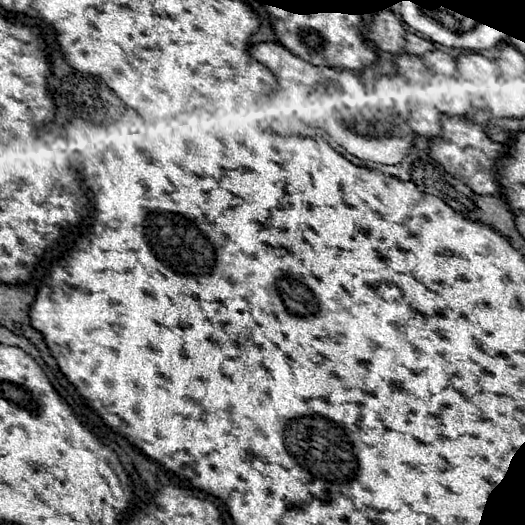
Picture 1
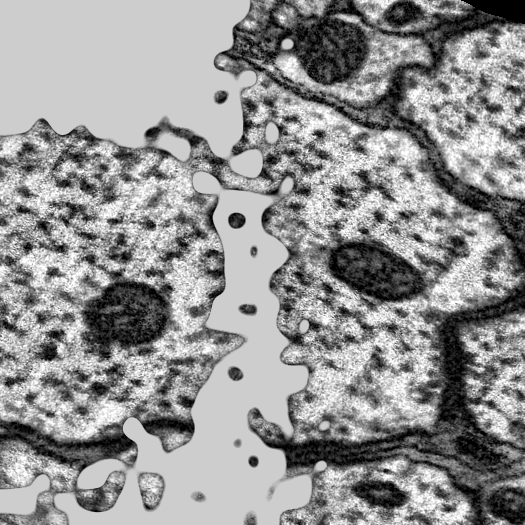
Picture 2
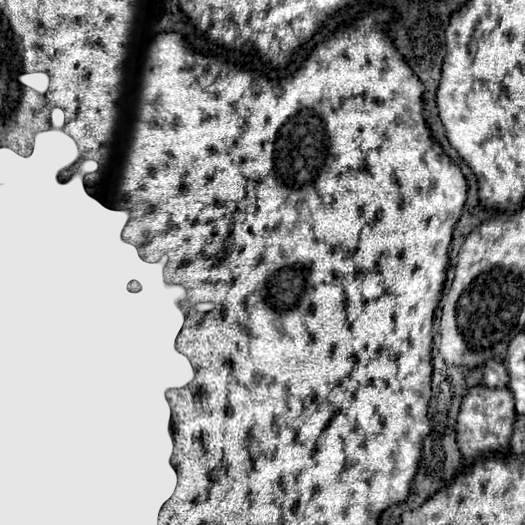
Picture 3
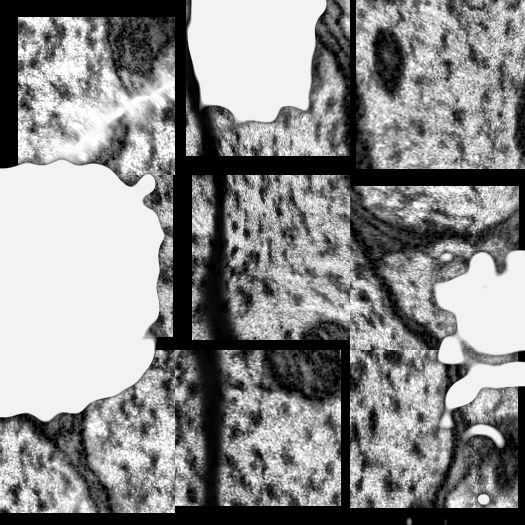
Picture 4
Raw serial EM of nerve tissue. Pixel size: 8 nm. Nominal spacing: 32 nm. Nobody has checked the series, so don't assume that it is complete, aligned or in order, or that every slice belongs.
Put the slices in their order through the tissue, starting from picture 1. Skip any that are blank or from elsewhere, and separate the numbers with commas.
1, 4, 2, 3

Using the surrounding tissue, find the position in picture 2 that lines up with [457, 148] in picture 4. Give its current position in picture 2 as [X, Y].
[296, 519]

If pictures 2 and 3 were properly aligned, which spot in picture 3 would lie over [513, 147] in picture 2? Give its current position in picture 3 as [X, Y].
[489, 92]

